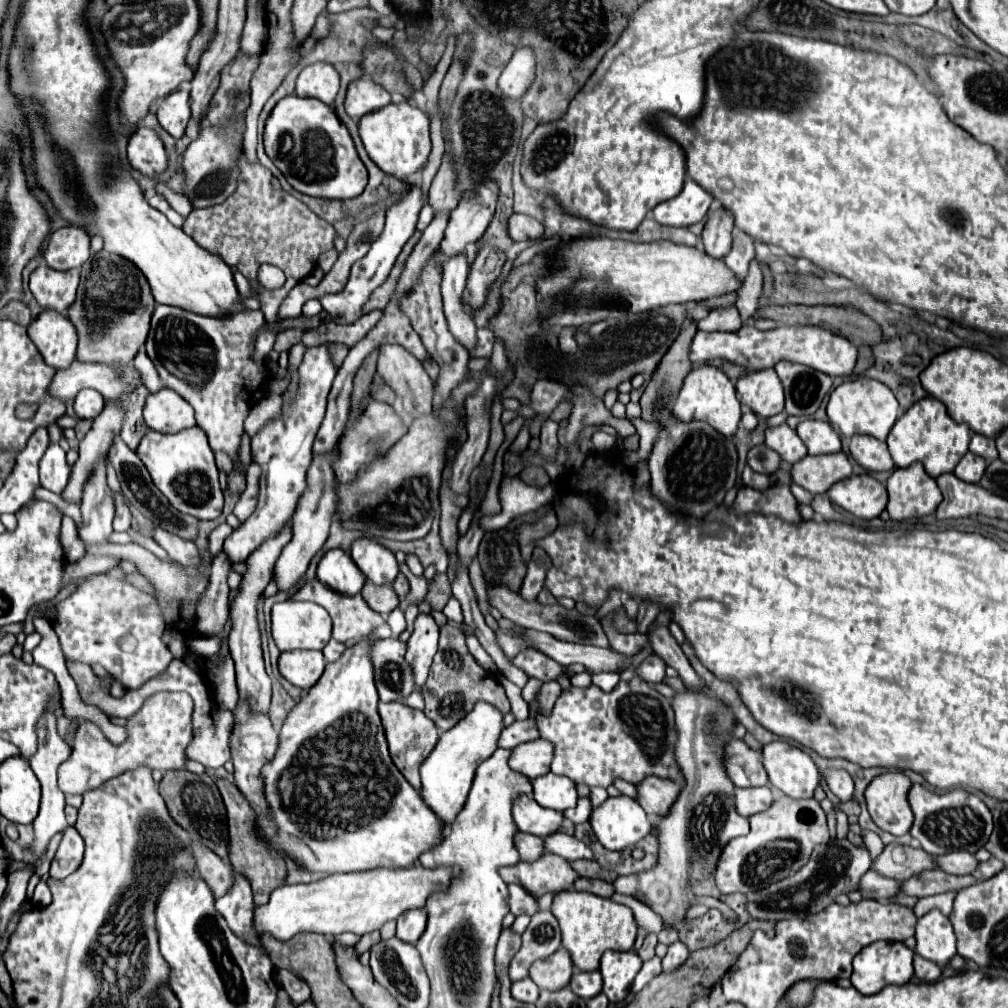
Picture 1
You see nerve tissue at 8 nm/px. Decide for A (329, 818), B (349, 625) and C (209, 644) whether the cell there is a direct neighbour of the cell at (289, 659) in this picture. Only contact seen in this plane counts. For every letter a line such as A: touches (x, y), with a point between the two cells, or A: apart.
A: touches (317, 680)
B: apart
C: apart

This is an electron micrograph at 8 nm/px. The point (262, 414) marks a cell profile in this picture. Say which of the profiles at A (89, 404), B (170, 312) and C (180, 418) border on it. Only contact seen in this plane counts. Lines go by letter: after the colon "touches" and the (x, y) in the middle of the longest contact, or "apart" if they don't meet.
A: apart
B: touches (250, 411)
C: apart

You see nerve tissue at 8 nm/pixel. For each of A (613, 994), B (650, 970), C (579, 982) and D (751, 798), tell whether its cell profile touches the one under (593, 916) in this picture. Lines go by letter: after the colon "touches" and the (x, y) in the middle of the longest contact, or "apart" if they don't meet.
A: touches (614, 950)
B: apart
C: touches (586, 970)
D: apart

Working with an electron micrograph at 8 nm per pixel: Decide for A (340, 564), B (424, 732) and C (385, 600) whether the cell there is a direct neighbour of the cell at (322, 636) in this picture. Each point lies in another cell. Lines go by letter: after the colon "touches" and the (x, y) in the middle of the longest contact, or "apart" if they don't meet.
A: apart
B: apart
C: apart

